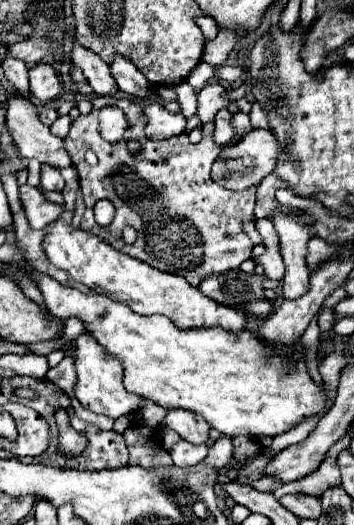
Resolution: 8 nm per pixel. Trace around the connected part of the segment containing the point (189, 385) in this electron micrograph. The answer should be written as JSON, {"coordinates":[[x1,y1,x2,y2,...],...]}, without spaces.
{"coordinates":[[33,270,33,280,43,294,47,310,53,316,63,318,63,320,71,316,81,318,87,332,91,332,93,338,109,354,123,360,125,388,129,392,149,398,163,408,187,408,191,412,201,414,209,422,209,426,219,430,221,434,227,434,227,436,245,434,251,438,283,434,295,428,297,424,325,412,327,388,325,384,315,386,315,382,311,380,307,364,305,364,305,348,301,340,293,344,277,346,277,344,265,342,253,330,229,332,219,326,181,330,165,316,139,316,133,310,129,310,125,304,115,302,97,292,83,294,75,288,61,286,57,280,53,280,51,276,43,272]]}

